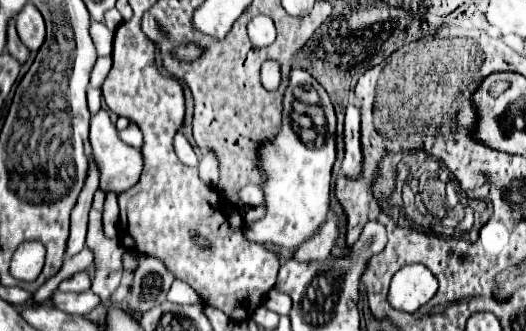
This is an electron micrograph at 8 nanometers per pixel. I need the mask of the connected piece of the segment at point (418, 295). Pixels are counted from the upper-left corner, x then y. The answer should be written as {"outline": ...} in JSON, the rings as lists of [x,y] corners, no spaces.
{"outline":[[[403,266],[391,280],[389,304],[393,308],[417,306],[417,310],[430,301],[437,292],[435,276],[423,266]]]}

